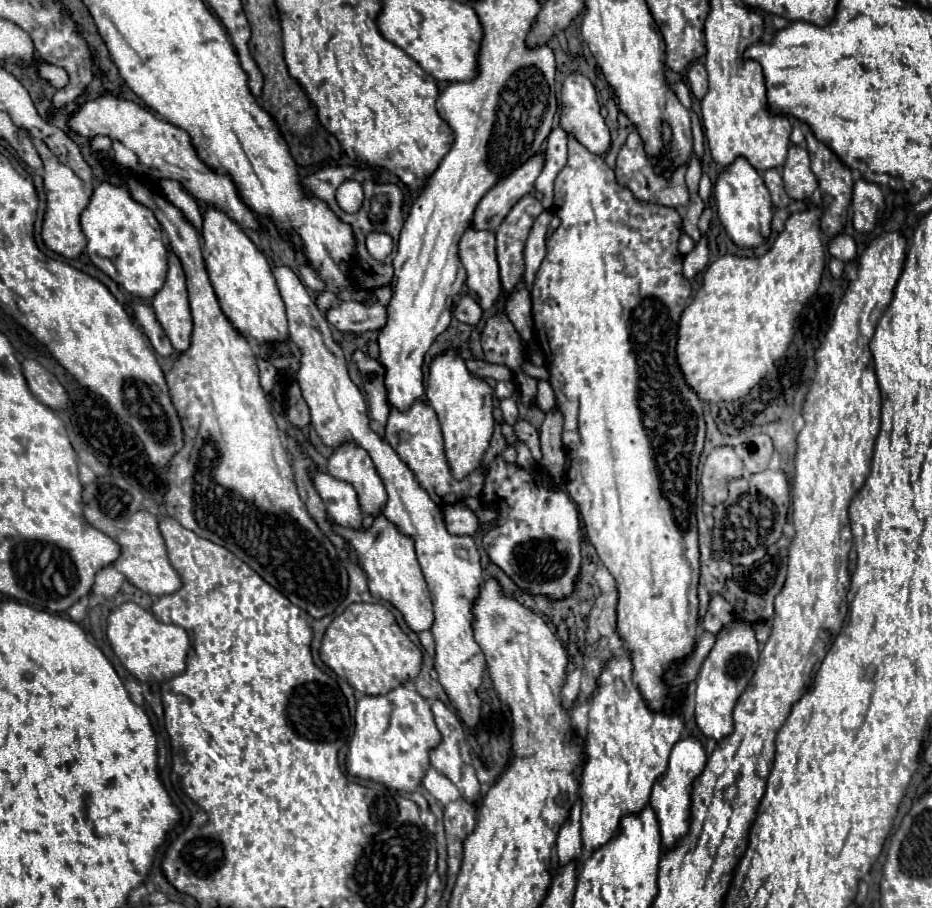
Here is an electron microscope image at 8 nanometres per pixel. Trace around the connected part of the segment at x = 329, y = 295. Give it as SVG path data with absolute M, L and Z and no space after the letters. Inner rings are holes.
M326 290L326 292L322 292L322 294L318 296L318 300L316 300L316 304L318 304L318 308L320 308L320 312L324 314L324 312L328 312L328 308L334 308L334 306L338 304L338 296L336 296L334 292L330 292L330 290Z

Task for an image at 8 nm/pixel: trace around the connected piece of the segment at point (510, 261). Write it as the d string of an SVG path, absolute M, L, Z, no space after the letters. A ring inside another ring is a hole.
M532 196L520 198L504 222L496 230L496 250L498 250L498 264L500 264L500 278L502 286L508 294L514 292L516 284L524 276L524 244L530 234L530 228L536 216L542 212L542 204Z

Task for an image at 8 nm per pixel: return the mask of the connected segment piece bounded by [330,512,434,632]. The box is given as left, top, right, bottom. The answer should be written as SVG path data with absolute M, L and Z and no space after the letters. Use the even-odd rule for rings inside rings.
M382 512L378 516L374 516L374 522L368 530L352 530L352 528L338 526L334 522L330 522L330 526L332 526L332 532L342 536L356 550L356 556L368 576L368 588L370 588L372 596L388 600L392 606L396 606L402 612L406 624L414 632L430 630L430 626L434 622L432 600L430 600L420 564L416 560L414 540L410 536L402 534Z

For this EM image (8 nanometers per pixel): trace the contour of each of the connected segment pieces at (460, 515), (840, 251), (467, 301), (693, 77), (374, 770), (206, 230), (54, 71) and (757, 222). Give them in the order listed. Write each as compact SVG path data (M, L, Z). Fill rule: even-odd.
M464 502L446 506L444 516L446 516L444 522L450 534L474 534L478 528L476 514Z
M840 234L840 236L832 238L830 244L828 244L828 248L830 248L830 254L832 254L834 258L842 260L842 262L850 262L850 260L856 258L856 244L854 244L854 240L852 240L850 236L846 236L846 234Z
M464 296L464 298L454 306L454 314L456 314L456 318L458 318L460 322L470 324L470 326L476 326L476 324L480 324L480 320L482 320L482 316L484 316L484 310L480 308L480 304L478 304L474 298Z
M694 62L694 64L690 66L690 70L688 70L688 84L690 84L692 94L694 94L698 100L702 100L704 94L708 92L708 74L706 74L704 64Z
M402 685L384 696L360 698L354 720L356 732L346 754L348 774L380 782L400 792L414 792L430 766L430 750L440 744L430 702L414 688Z
M208 206L202 222L202 256L216 290L218 302L234 324L236 330L244 332L256 342L274 342L288 338L288 322L284 312L284 302L280 298L272 268L266 256L254 246L254 242L244 234L244 230L230 220L222 210Z
M40 62L40 76L46 78L54 88L62 88L68 84L68 74L62 68L52 66L48 62Z
M736 158L730 166L726 166L714 188L718 202L718 218L730 236L730 240L738 248L758 248L770 236L772 222L772 200L770 192L762 180L762 176L748 164L746 158Z

